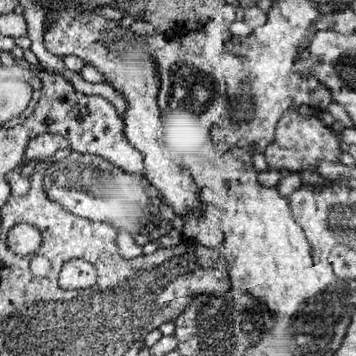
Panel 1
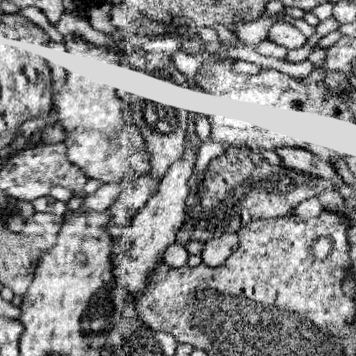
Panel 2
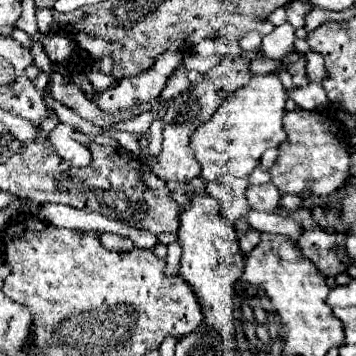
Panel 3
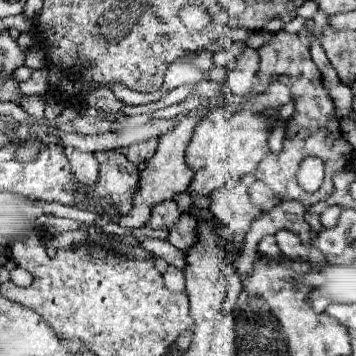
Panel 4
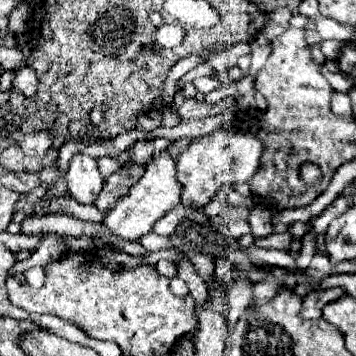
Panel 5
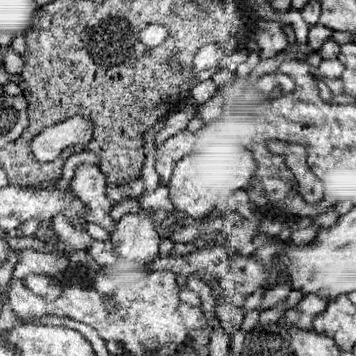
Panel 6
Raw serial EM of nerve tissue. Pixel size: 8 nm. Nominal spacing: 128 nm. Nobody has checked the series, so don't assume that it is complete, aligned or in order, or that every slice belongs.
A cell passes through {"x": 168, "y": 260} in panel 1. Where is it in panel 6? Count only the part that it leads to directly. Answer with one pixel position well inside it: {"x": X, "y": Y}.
{"x": 149, "y": 321}

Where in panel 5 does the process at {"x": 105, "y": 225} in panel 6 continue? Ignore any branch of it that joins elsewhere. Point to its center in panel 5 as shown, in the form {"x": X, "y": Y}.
{"x": 85, "y": 183}

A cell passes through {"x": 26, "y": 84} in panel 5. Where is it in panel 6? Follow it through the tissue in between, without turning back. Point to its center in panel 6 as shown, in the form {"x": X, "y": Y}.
{"x": 12, "y": 63}

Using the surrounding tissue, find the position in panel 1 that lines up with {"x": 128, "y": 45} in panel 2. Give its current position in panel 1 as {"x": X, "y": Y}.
{"x": 219, "y": 56}

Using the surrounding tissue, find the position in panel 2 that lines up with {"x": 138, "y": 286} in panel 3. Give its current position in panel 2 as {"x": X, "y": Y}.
{"x": 212, "y": 296}

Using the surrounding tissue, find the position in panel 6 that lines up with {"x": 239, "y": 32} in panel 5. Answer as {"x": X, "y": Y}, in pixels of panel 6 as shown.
{"x": 240, "y": 32}

